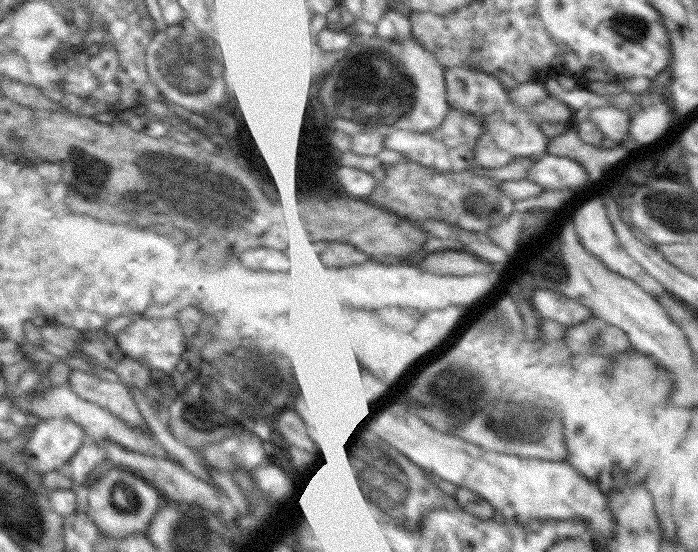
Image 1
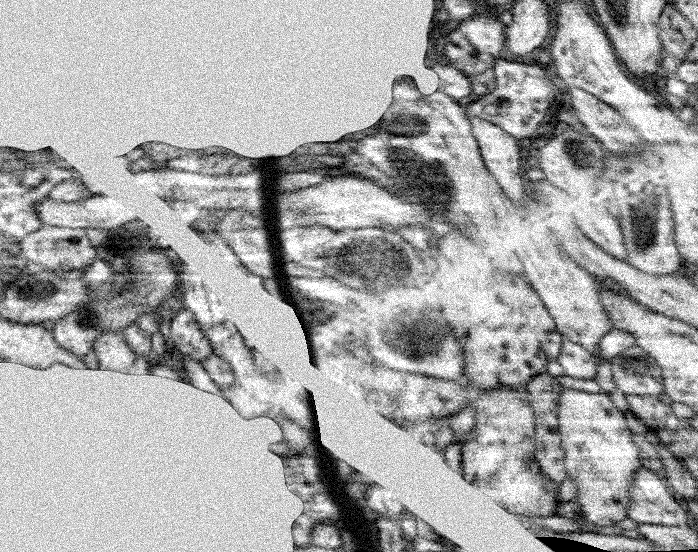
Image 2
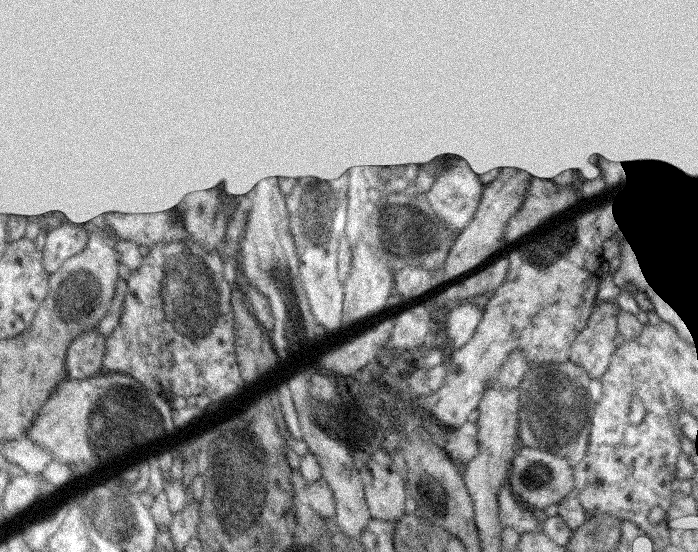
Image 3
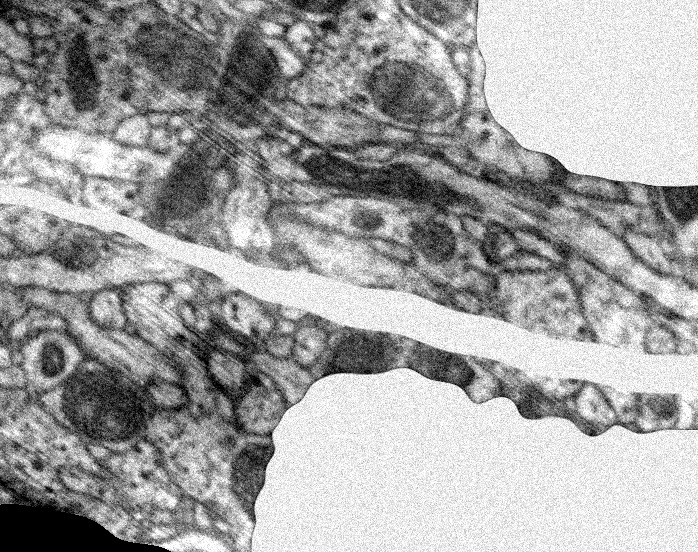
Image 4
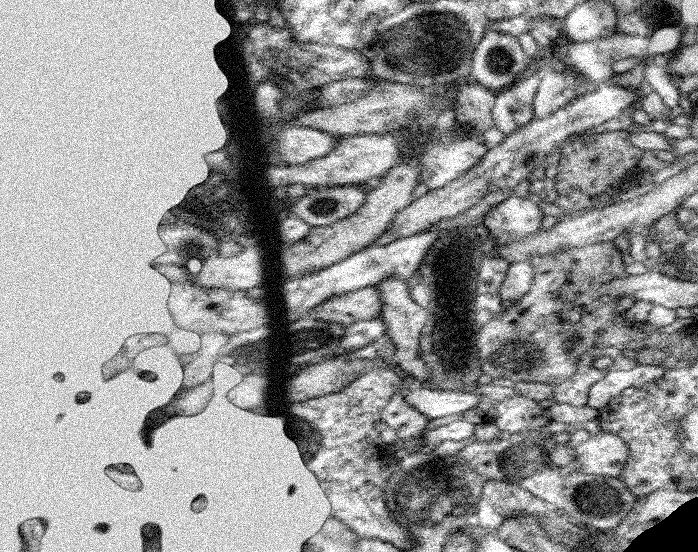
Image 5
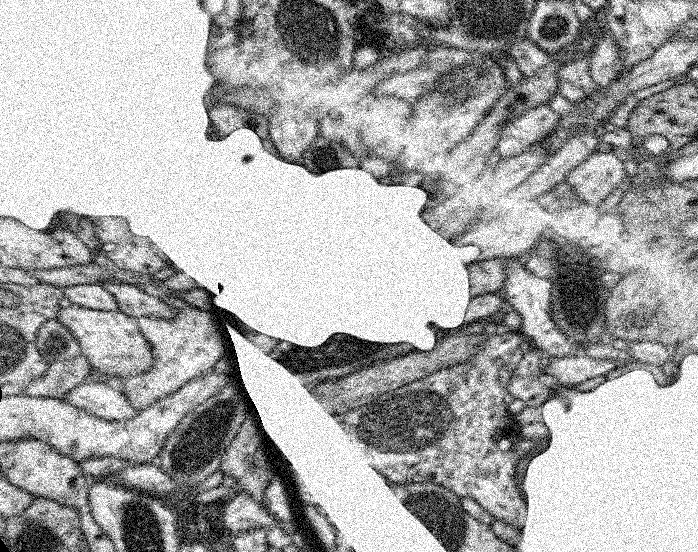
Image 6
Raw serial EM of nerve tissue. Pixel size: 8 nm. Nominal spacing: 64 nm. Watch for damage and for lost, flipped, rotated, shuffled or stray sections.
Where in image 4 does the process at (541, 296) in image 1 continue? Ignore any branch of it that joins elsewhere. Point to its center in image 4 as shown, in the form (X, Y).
(530, 241)

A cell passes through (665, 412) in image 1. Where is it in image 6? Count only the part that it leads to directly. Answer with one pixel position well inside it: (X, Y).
(94, 296)

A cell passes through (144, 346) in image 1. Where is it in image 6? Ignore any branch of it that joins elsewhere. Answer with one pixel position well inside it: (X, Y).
(593, 179)

